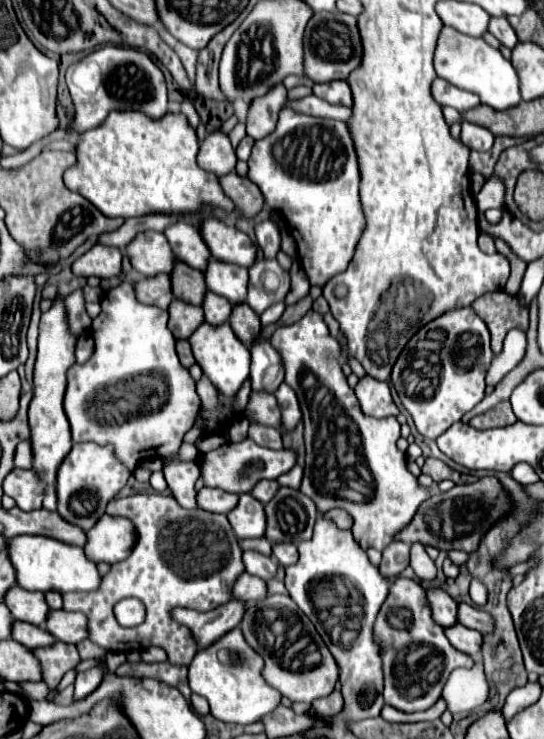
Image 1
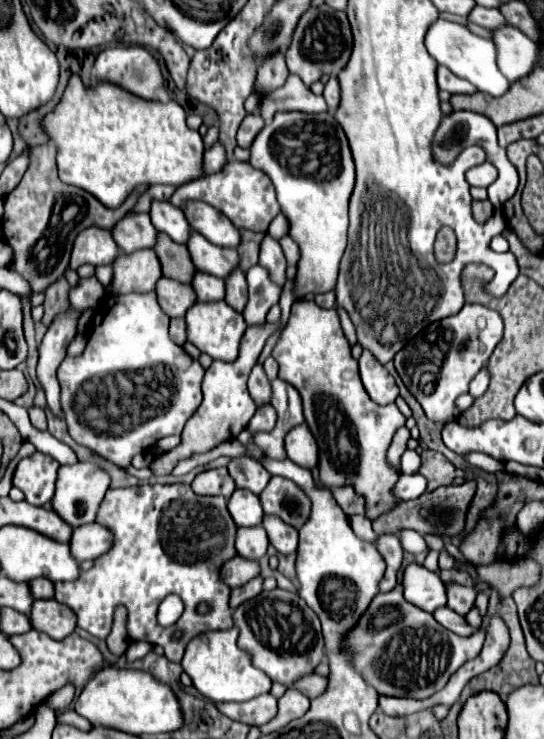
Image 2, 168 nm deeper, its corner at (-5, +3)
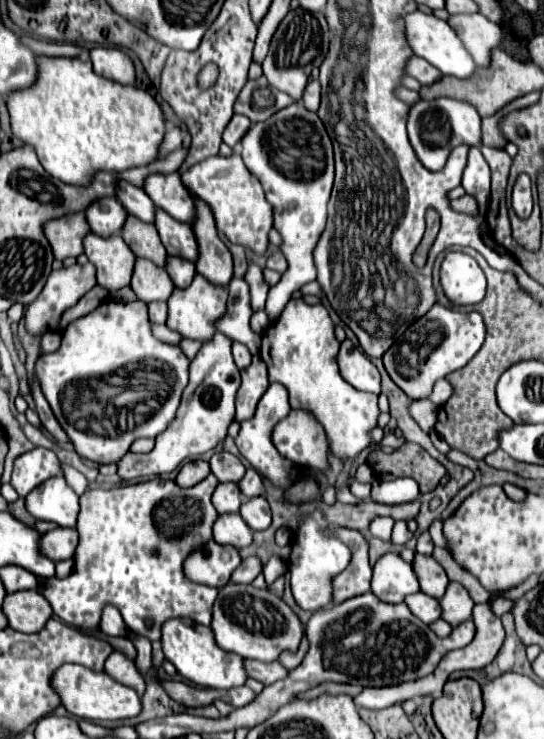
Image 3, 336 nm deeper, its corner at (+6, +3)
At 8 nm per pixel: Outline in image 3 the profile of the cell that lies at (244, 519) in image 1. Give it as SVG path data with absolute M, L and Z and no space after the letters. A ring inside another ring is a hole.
M219 483L213 493L213 507L217 513L237 513L241 507L241 491L235 483Z

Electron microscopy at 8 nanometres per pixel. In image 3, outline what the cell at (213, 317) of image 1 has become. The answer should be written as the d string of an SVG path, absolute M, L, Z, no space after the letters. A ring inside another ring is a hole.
M169 255L167 261L165 261L165 271L167 275L171 277L171 281L177 285L177 287L187 287L189 281L193 281L195 277L195 263L193 261L185 261L181 257L173 257Z

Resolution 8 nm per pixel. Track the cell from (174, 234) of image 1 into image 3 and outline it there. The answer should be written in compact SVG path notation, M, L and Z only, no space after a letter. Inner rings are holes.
M119 181L117 183L117 199L127 209L127 213L139 217L145 223L153 223L155 205L141 187L135 187L127 181Z

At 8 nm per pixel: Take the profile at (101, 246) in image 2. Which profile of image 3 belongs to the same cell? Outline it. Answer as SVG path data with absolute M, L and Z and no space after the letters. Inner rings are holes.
M69 213L47 221L43 225L43 233L53 249L53 255L63 261L65 257L77 257L83 253L83 237L89 233L89 225L83 213Z

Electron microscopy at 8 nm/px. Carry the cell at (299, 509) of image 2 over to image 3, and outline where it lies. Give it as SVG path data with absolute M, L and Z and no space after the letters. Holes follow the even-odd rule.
M247 469L243 479L239 481L239 489L243 493L243 497L251 499L257 495L265 495L265 487L263 487L263 479L255 469Z

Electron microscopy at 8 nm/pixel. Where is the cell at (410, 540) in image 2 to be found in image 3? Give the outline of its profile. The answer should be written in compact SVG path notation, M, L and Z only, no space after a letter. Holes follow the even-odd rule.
M375 517L369 523L369 533L373 537L379 537L383 541L391 541L391 529L393 529L393 519L391 517Z

